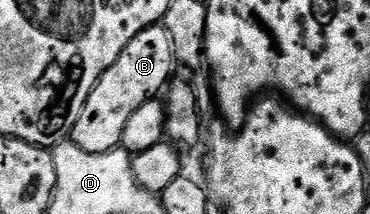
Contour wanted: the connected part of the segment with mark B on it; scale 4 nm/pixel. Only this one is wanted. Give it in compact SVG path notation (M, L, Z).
M165 25L144 29L132 41L128 41L128 49L112 61L112 65L96 81L92 93L88 93L88 101L84 105L84 113L76 117L76 125L68 136L69 142L80 145L84 153L108 153L119 150L122 146L124 128L132 118L132 112L140 109L144 101L163 94L175 74L176 60L172 49L172 37L168 37Z

